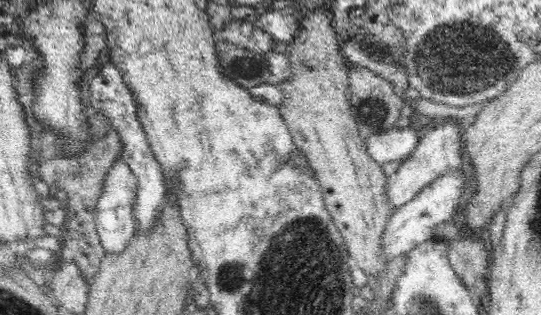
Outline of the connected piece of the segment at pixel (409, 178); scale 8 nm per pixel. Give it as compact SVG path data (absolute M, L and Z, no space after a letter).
M473 117L463 119L447 118L437 127L421 134L420 141L413 153L405 158L400 168L388 178L386 195L392 203L392 212L414 198L421 188L432 184L440 175L462 166L462 132L474 121Z

